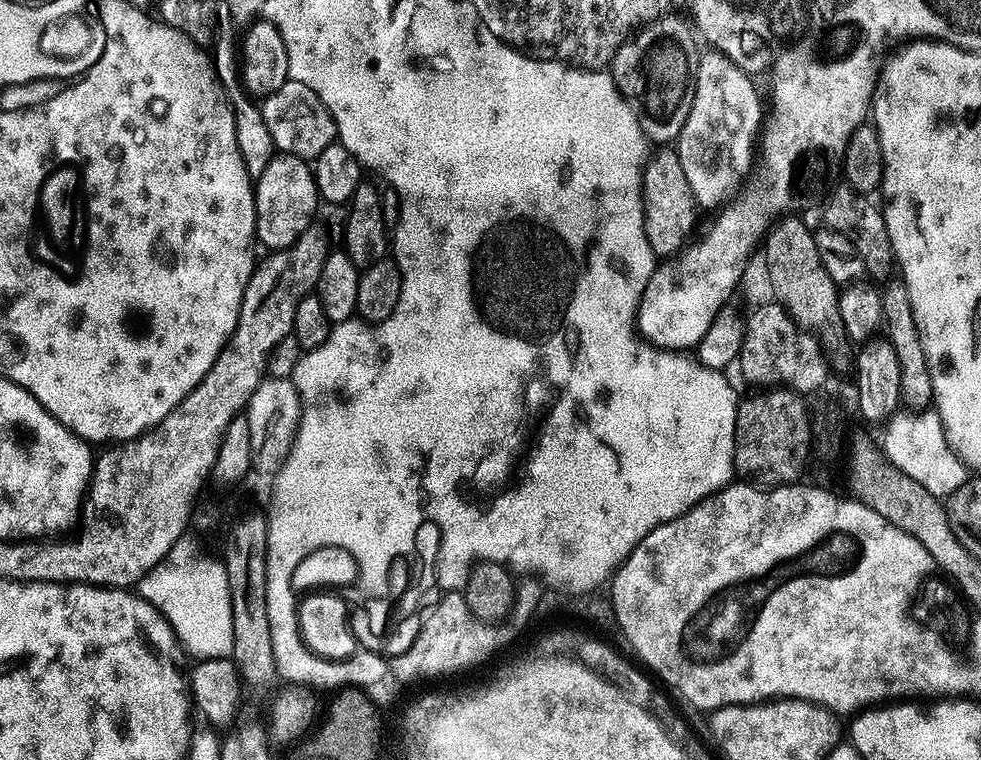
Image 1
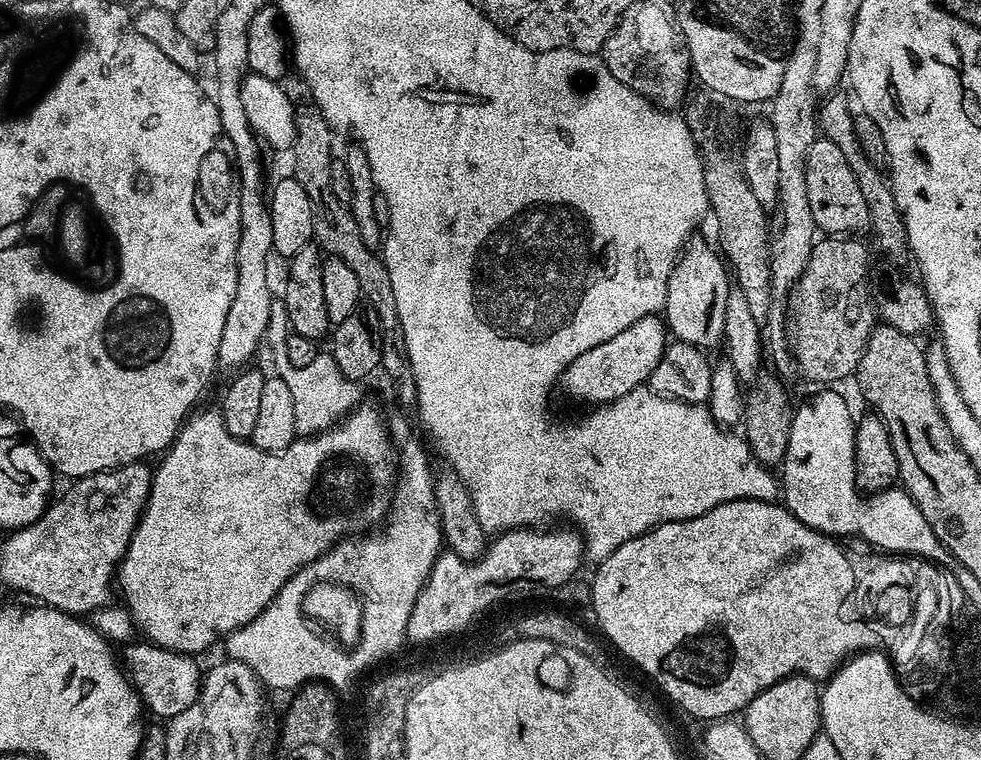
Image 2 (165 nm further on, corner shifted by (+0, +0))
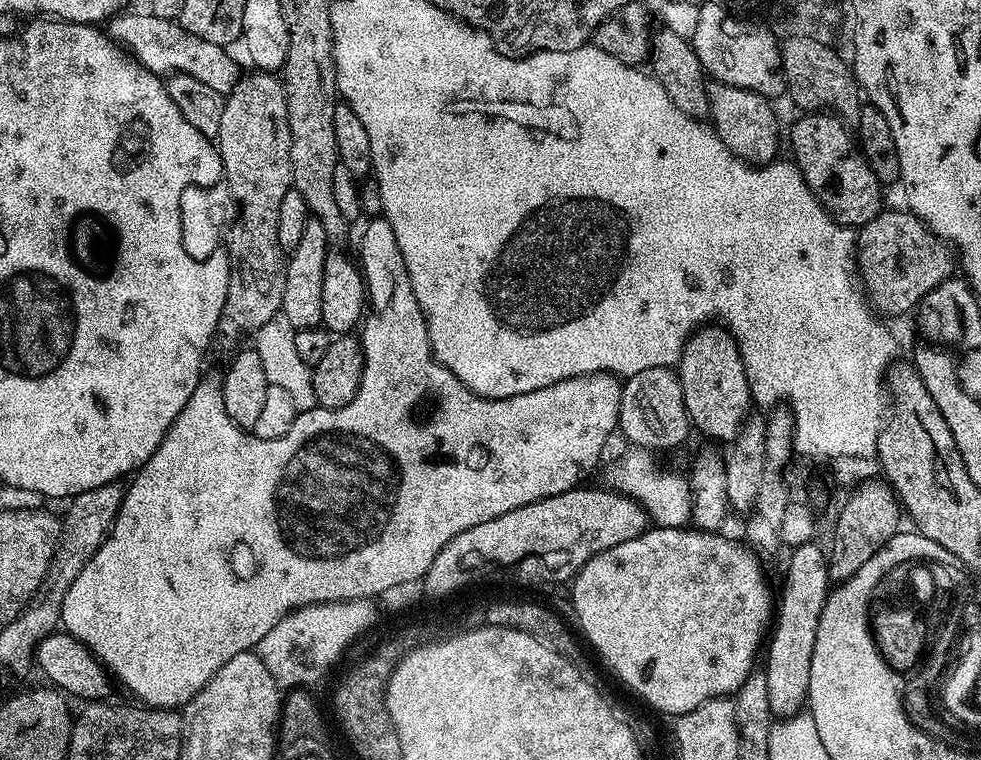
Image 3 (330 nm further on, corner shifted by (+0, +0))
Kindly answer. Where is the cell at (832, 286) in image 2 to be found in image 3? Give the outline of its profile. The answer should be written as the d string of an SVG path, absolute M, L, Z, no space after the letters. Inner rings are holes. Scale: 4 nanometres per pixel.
M882 210L880 213L870 221L870 223L865 224L863 228L859 229L858 232L858 275L860 278L861 285L875 311L879 313L881 317L889 318L888 316L904 316L913 311L919 305L922 298L926 298L926 294L930 294L930 290L934 290L934 286L938 286L942 282L953 279L955 270L958 268L958 260L954 255L953 249L949 247L945 241L941 240L940 237L935 236L932 233L931 228L915 216L910 210L903 210L904 212L888 212L888 210Z

